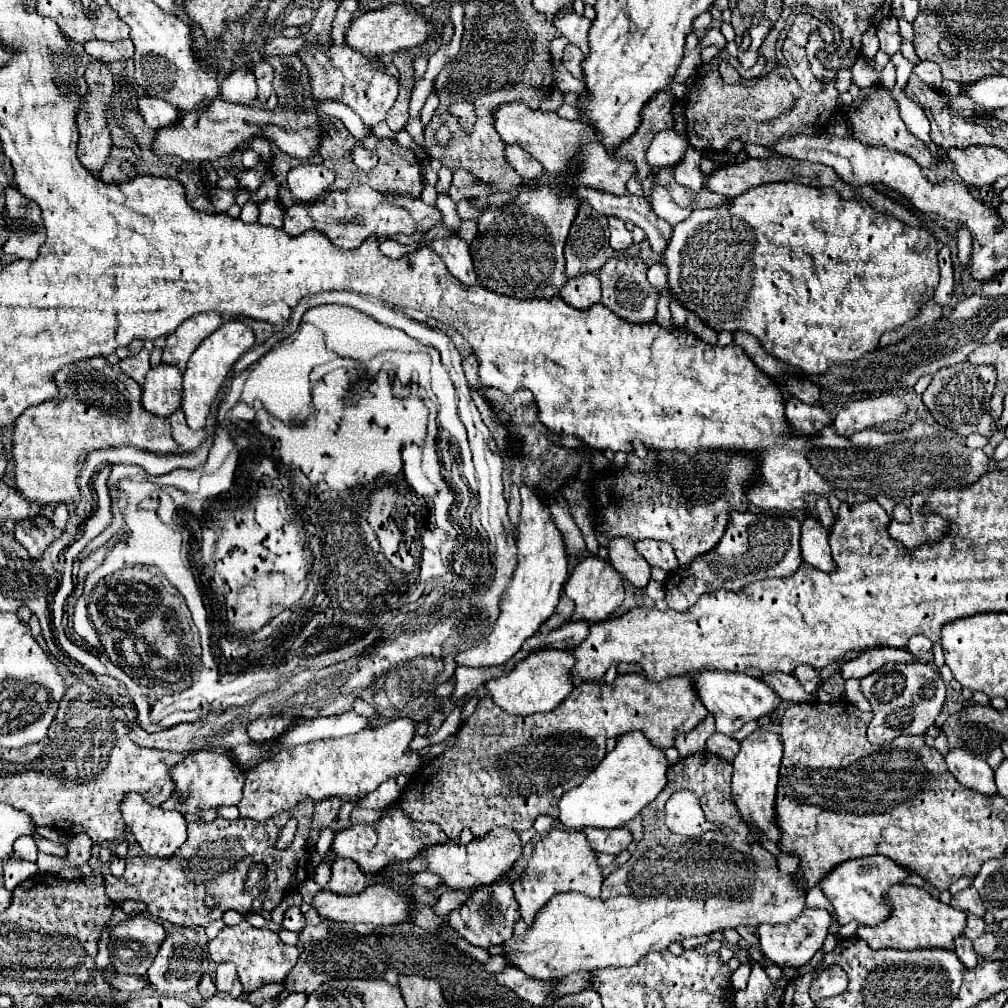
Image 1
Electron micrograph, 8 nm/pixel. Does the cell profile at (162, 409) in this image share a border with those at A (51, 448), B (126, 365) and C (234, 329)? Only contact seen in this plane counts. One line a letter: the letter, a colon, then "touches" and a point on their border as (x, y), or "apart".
A: touches (148, 410)
B: touches (145, 377)
C: touches (182, 390)

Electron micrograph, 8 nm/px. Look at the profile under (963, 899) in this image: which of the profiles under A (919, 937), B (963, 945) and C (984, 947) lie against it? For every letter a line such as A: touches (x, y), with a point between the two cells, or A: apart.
A: touches (958, 909)
B: apart
C: apart

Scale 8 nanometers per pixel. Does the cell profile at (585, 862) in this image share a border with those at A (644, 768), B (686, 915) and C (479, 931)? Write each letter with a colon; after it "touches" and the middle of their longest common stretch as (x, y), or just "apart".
A: touches (575, 829)
B: touches (564, 893)
C: touches (516, 900)

